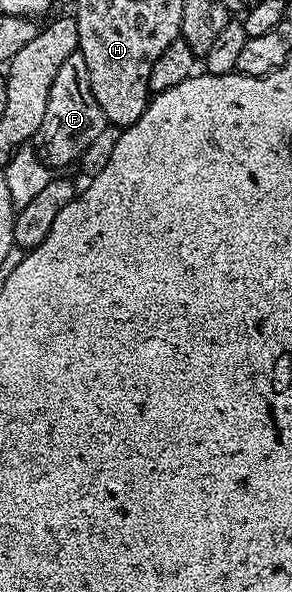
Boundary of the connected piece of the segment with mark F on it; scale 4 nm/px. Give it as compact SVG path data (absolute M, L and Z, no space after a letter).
M76 50L72 57L68 57L68 61L64 61L64 65L60 65L60 73L56 73L56 81L52 81L48 109L44 109L44 121L40 121L40 129L36 129L32 146L47 167L66 167L76 162L107 127L104 113L100 105L96 105L96 97L88 81L88 65L84 65L82 52Z

